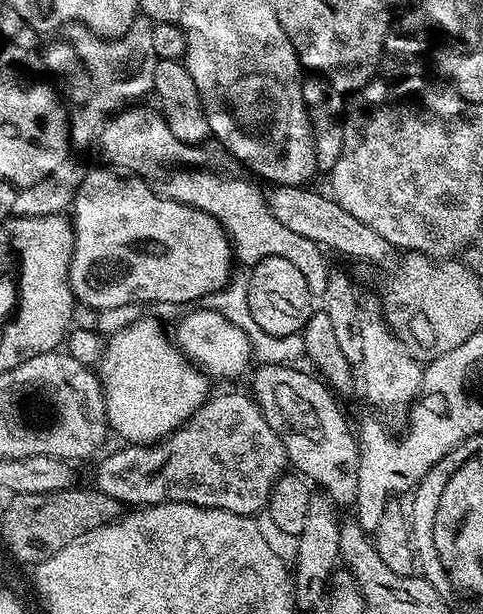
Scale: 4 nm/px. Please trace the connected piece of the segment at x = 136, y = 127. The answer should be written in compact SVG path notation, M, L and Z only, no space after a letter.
M146 104L122 109L103 122L96 142L102 145L102 154L109 165L138 174L161 198L176 200L212 215L225 228L230 245L234 248L234 257L241 265L243 262L246 268L252 268L268 256L284 256L284 260L300 268L304 280L308 280L311 294L325 295L332 270L326 267L327 255L323 247L284 228L284 224L280 224L280 220L276 220L270 211L267 195L264 190L262 194L257 181L249 177L237 178L234 174L221 174L218 170L201 170L190 159L191 147L172 136L172 128L168 128L157 109L149 110Z

